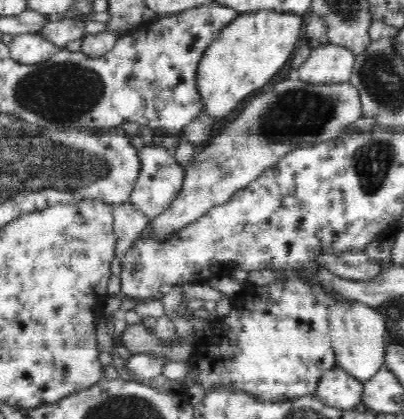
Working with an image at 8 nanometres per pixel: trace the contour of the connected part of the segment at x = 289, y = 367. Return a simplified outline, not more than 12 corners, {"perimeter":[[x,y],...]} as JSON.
{"perimeter":[[243,289],[196,338],[205,389],[314,394],[338,293]]}

